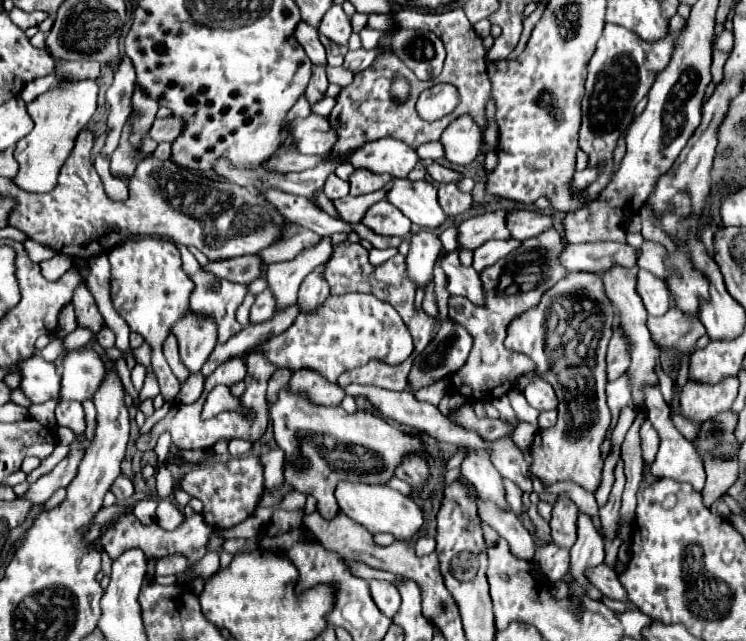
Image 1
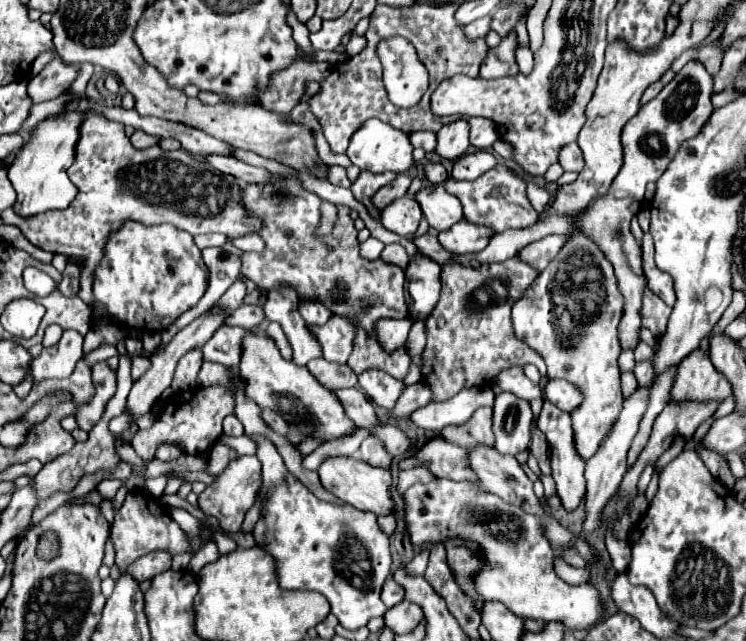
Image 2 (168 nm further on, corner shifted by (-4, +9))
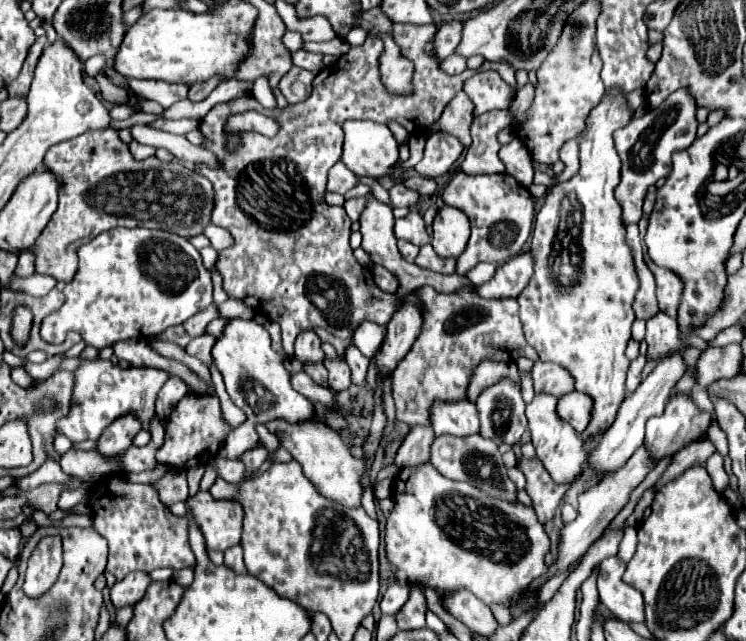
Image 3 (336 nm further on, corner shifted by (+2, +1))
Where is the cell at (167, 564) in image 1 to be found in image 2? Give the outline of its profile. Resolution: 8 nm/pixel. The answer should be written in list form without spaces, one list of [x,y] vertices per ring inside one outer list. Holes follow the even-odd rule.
[[[150,552],[150,554],[138,558],[126,572],[130,576],[134,576],[138,582],[142,582],[146,578],[152,578],[156,574],[170,570],[170,566],[172,566],[170,552]]]

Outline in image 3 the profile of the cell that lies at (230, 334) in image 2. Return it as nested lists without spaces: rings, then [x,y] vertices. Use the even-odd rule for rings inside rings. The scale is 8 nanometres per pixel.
[[[202,334],[202,336],[198,336],[198,338],[194,338],[184,350],[186,350],[186,354],[190,354],[190,356],[194,356],[194,358],[198,358],[198,360],[202,360],[206,366],[212,362],[212,342],[214,342],[216,338],[214,336],[208,336],[208,334]]]

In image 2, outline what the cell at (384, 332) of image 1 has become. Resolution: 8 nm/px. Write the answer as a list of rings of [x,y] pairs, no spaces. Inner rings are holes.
[[[332,314],[324,326],[310,326],[310,332],[316,336],[322,346],[322,354],[328,362],[346,364],[354,350],[356,322],[348,316]]]

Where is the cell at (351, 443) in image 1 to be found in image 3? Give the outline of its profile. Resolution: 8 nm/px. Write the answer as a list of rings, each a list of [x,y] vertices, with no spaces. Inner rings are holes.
[[[230,318],[228,324],[224,326],[222,336],[218,336],[214,342],[212,358],[224,376],[226,392],[244,394],[246,400],[250,400],[250,404],[244,404],[246,408],[242,410],[246,412],[248,418],[254,418],[254,424],[270,422],[276,418],[284,418],[288,422],[300,422],[300,420],[314,418],[314,408],[310,400],[306,400],[300,392],[296,392],[290,386],[290,374],[284,368],[282,356],[272,350],[270,334],[256,320]]]

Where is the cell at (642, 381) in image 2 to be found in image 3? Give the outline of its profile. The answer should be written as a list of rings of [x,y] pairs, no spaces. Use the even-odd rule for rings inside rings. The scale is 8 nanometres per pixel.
[[[658,312],[650,320],[646,320],[646,342],[648,342],[648,358],[656,358],[660,354],[666,354],[672,346],[680,346],[676,318]]]

